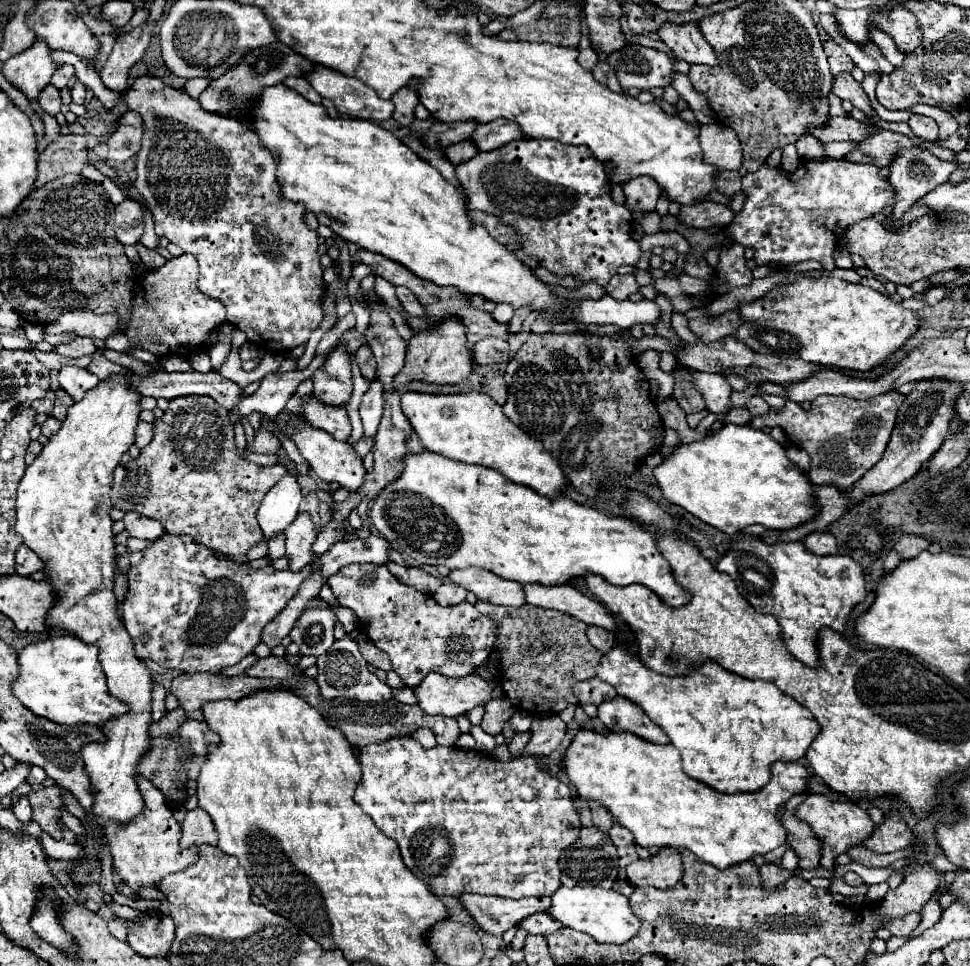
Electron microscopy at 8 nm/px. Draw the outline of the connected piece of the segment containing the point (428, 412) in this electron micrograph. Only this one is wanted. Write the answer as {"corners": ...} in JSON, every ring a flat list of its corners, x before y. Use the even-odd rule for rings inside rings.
{"corners":[[404,393,402,395,402,411,408,417,408,421,412,423,414,431,418,433,424,447,432,453,438,453,442,457,448,457,448,459,454,459,454,461,460,461,460,463,482,465,482,467,496,469,498,473,512,479,514,483,526,485,526,487,534,489,536,493,540,493,548,499,560,497,568,487,568,479,560,471,560,465,556,463,556,459,552,459,550,451,544,451,544,445,540,441,528,437,520,427,516,427,504,415,502,407,496,405,488,395,482,395,482,393,460,393,460,395]]}

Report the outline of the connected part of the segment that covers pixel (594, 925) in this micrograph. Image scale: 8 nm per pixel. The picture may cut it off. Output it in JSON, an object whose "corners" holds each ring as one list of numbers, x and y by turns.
{"corners":[[562,885,552,895,552,907,548,913,560,923,564,923,566,927,592,935,598,943,622,945,640,931,640,919,632,913,628,905,628,897,612,889,602,889,602,887,572,887,570,889]]}

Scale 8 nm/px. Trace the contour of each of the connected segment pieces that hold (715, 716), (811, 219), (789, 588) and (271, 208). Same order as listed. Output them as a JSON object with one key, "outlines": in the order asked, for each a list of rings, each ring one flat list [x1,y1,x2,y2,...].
{"outlines":[[[616,645,614,649,610,649,608,655,602,655,602,663,600,663,600,667,596,669,596,675,598,675,600,679,608,681,610,685,614,685,616,691,618,691,618,695,622,695,622,697,634,701,636,705,640,705,640,707,644,709,644,713,648,713,650,719,652,719,656,725,660,725,660,727,668,733,670,743,672,743,676,749,680,749,684,771,686,771,692,779,702,781,702,783,706,783,708,787,714,787,716,791,722,791,722,793,740,793,740,791,744,791,744,793,754,793,754,791,760,791,760,789,770,781,770,777,772,777,772,773,770,773,772,763,776,763,776,761,798,761,798,759,802,759,802,757,806,755,810,743,812,743,812,741,818,737,818,733,820,733,820,725,818,725,818,721,814,719,814,715,812,715,806,707,802,707,800,703,796,703,792,697,784,695,774,683,770,683,770,681,750,681,750,679,744,679,744,677,740,677,740,675,732,675,730,671,726,671,724,667,720,667,718,663,710,663,710,661,708,661,708,663,704,663,698,671,692,671,692,673,686,675,686,677,666,677,666,675,660,675,660,673,650,671,638,657,634,659,624,647]],[[806,161,796,173,786,173,780,167,762,165,756,173,742,177,746,203,726,233,740,245,752,247,758,265,782,263,792,265,806,259,816,259,826,271,832,271,834,249,844,231,874,213,892,209,896,193,888,179,880,177,878,167,852,161]],[[736,535,732,549,720,559,718,569,728,573,740,595,758,611,776,617,788,651,804,665,820,667,816,639,822,627,844,633,850,611,866,599,866,581,860,563,852,557,820,557,796,543,760,543,758,537]],[[138,77,130,89,124,95,124,101,128,105,128,109,140,113,142,121,144,121,144,139,142,139,142,149,136,157,136,171,138,171,138,179,136,179,136,189,142,193,142,197,148,201,148,207,154,215,154,223,156,223,156,235,158,237,166,237,170,243,176,243,178,247,184,249,184,253,192,253,198,261,200,267,200,275,198,275,198,283,196,287,204,293,210,295,210,299,218,299,220,303,224,303,226,307,226,317,228,323,232,323,236,329,244,331,248,341,252,345,256,345,262,351,270,351,270,353,286,353,298,345,306,345,312,331,320,327,322,319,324,319,324,309,322,303,326,299,326,287,322,281,322,265,320,265,320,255,318,255,318,233,308,229,304,223,304,203,288,203,276,185,276,161,272,159,272,153,260,143,258,135,248,127,238,123,232,117,218,117,214,113,208,113,200,107,200,103,196,99,192,99,184,89,174,89,170,85,164,85,158,77]]]}

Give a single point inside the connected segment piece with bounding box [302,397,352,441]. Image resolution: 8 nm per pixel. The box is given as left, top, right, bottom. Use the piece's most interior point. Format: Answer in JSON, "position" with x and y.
{"position":[332,419]}

